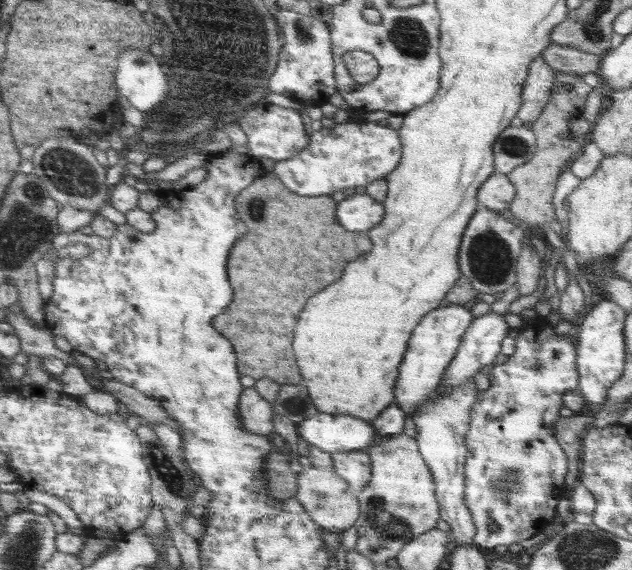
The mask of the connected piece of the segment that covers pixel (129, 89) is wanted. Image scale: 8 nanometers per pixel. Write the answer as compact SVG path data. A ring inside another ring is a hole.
M127 49L121 52L118 58L118 73L116 73L120 96L124 96L137 111L140 110L144 114L151 112L159 108L168 98L168 84L161 65L150 51Z

